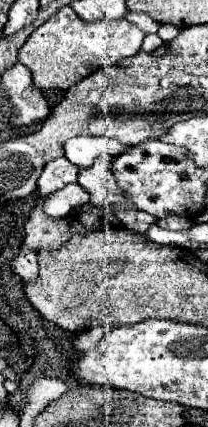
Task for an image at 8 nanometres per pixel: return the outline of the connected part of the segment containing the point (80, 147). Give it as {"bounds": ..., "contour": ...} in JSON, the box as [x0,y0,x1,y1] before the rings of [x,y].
{"bounds":[65,136,131,168],"contour":[[[79,136],[79,138],[71,138],[65,144],[65,158],[69,162],[73,162],[75,166],[83,166],[89,168],[99,156],[103,154],[111,154],[113,158],[129,152],[131,146],[121,144],[117,140],[111,138],[89,138],[89,136]]]}

